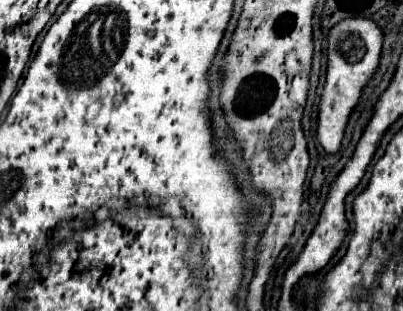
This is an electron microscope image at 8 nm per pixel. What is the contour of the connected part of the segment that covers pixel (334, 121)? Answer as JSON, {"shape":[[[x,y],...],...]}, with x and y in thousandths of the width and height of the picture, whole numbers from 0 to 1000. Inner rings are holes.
{"shape":[[[859,58],[814,103],[814,219],[809,264],[794,309],[789,347],[789,450],[809,489],[834,489],[844,476],[844,450],[854,431],[859,386],[868,354],[883,341],[893,315],[893,289],[928,238],[948,161],[948,103],[913,58]]]}

